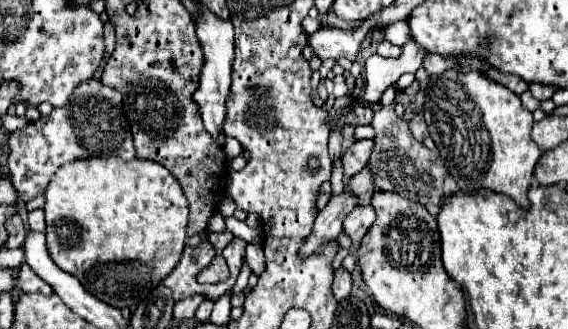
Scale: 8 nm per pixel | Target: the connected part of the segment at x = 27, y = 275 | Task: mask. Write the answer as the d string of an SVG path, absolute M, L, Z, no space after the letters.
M21 263L19 273L17 273L17 289L21 289L23 293L41 293L41 295L53 295L53 287L45 281L41 281L41 277L37 277L37 273L33 273L33 269L29 269L29 265Z

